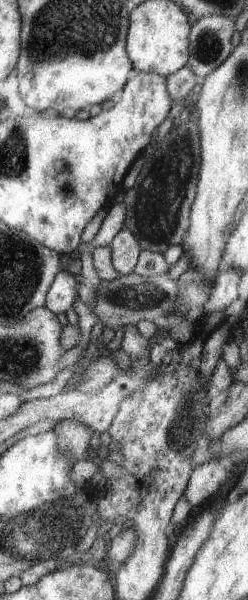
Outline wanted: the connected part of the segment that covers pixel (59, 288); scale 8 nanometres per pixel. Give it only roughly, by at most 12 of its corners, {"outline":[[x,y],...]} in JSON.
{"outline":[[61,270],[45,307],[67,312],[78,297],[75,275]]}

